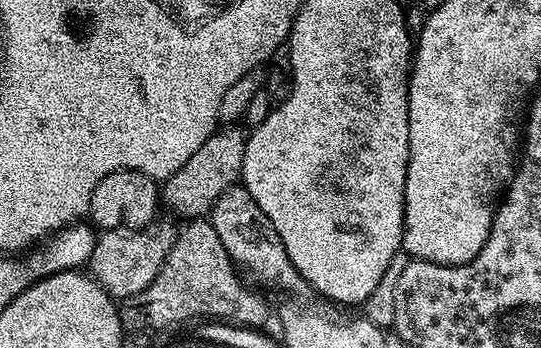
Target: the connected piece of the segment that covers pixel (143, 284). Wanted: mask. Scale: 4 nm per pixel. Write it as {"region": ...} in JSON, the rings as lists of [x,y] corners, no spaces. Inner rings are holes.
{"region":[[[163,222],[151,224],[144,229],[104,229],[95,239],[89,273],[102,286],[106,294],[116,300],[132,298],[149,288],[165,264],[175,243],[177,226]]]}

